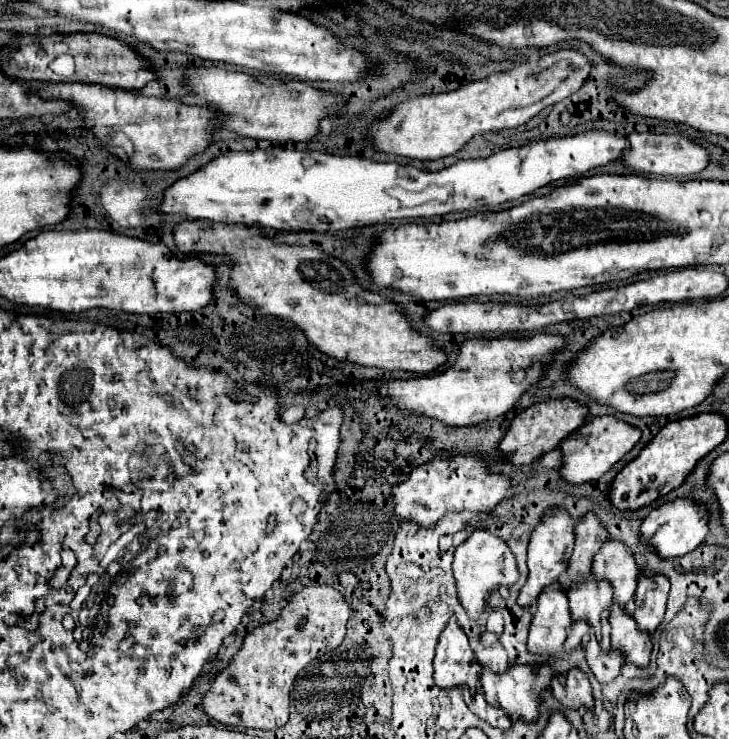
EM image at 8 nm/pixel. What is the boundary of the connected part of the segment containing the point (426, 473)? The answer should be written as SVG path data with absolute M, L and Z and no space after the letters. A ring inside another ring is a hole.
M437 455L431 463L425 463L411 471L409 479L391 489L391 501L395 505L393 513L403 523L415 523L419 527L431 529L449 511L491 511L509 491L509 479L505 475L493 475L485 465L473 455L457 455L445 459Z

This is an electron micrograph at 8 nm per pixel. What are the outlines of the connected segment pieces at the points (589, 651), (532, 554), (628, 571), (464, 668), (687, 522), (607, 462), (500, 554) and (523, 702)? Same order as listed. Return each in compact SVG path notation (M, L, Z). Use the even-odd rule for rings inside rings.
M591 633L591 641L589 641L587 649L585 649L585 659L587 659L587 665L593 671L595 679L601 685L611 683L619 675L621 665L623 665L621 653L615 651L615 649L609 649L607 653L603 653L601 647L599 647L599 643L595 641L593 633Z
M549 511L543 517L543 523L539 525L539 529L533 531L531 541L529 541L529 551L527 551L527 567L529 567L529 579L525 583L525 587L521 589L517 603L521 607L533 607L539 593L543 593L545 587L553 585L559 575L563 575L567 571L569 565L569 557L571 557L571 549L573 549L573 521L569 519L569 515L565 511Z
M605 541L599 553L593 557L591 573L595 579L607 579L613 587L613 601L627 605L635 595L639 569L631 551L619 541Z
M451 619L439 637L437 655L433 661L435 667L433 679L439 685L439 689L455 689L455 687L461 689L469 683L471 665L473 651L469 647L467 635L457 625L457 621Z
M675 499L671 503L651 509L651 513L641 521L639 527L641 545L655 547L655 553L659 553L661 559L683 557L685 553L697 549L705 535L707 535L707 511L689 499Z
M593 417L585 425L581 425L577 431L573 431L569 437L565 437L559 445L561 449L561 467L559 477L561 481L569 485L581 485L587 481L599 479L613 463L617 463L631 447L639 441L641 433L627 425L625 421L613 419L613 417Z
M475 531L455 551L453 577L455 577L457 597L459 597L461 607L465 609L469 619L477 621L487 607L487 597L491 595L491 591L495 591L499 587L511 587L517 581L519 571L515 565L515 557L503 539L499 539L487 531Z
M517 665L509 667L503 675L495 675L491 669L483 669L481 681L495 681L495 695L499 707L509 715L517 715L523 723L535 723L539 719L541 691L549 689L553 671L549 667Z

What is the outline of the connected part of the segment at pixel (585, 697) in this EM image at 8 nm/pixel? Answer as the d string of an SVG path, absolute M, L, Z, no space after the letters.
M571 669L565 677L563 689L565 689L565 697L569 699L569 703L575 703L577 707L585 707L587 711L593 711L591 685L585 673L581 673L579 669Z

